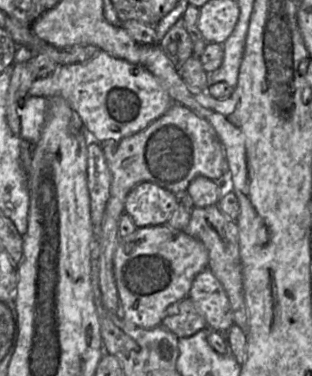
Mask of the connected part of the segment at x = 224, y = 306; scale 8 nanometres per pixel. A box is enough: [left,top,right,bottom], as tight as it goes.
[188,268,234,334]

